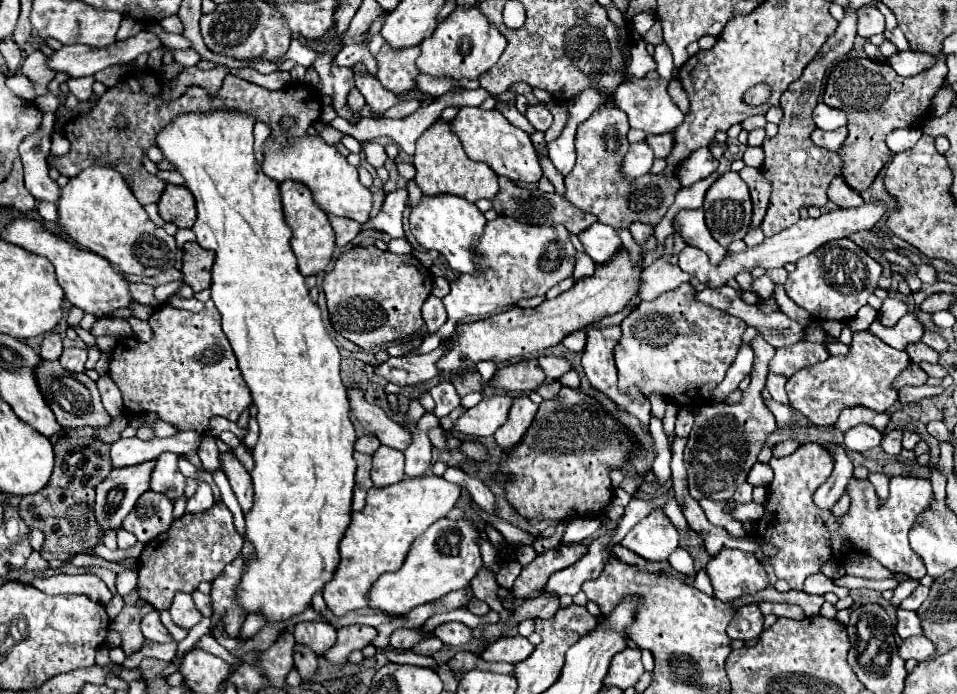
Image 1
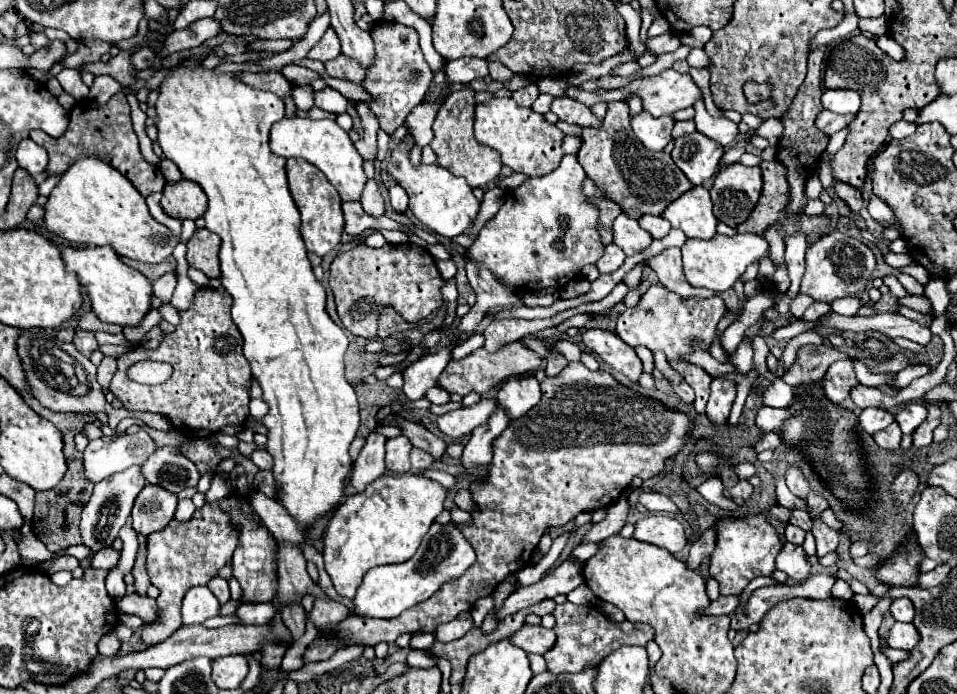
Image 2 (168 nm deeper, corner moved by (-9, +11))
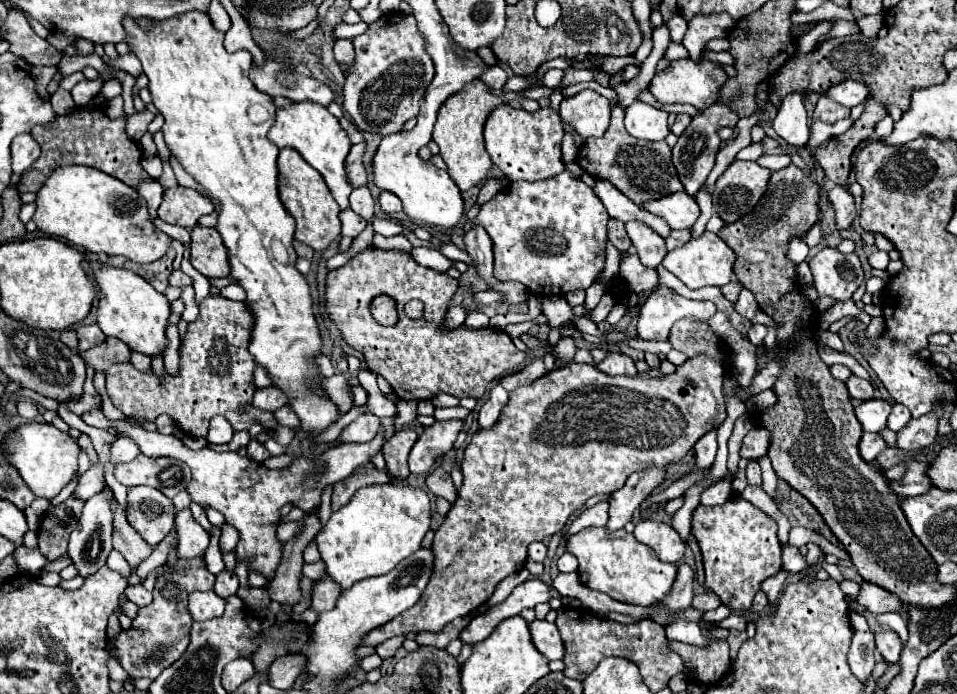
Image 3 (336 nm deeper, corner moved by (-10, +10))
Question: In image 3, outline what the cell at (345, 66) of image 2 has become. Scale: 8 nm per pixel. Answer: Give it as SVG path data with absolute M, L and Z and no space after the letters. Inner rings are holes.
M337 40L333 47L333 53L338 66L342 66L344 74L346 74L350 70L350 64L354 64L352 40Z

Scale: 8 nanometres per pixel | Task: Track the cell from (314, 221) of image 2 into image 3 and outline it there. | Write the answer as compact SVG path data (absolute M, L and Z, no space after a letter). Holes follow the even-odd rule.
M282 148L280 156L278 156L278 190L280 190L280 198L286 206L286 210L294 216L296 220L296 240L312 246L316 252L326 250L328 244L332 244L342 230L340 218L338 218L338 202L334 200L334 196L330 194L330 190L326 188L326 182L322 180L320 172L316 172L306 160L302 160L302 156L292 150L292 148Z

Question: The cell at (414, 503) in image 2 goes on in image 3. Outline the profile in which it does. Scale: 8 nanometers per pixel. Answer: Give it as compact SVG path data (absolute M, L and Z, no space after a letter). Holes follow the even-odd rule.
M372 484L360 488L346 506L342 506L338 512L332 512L328 524L316 536L318 552L326 564L326 572L332 576L332 580L338 582L340 590L352 588L358 580L370 576L382 576L390 572L398 562L402 562L420 548L422 538L430 530L430 520L432 520L430 512L432 512L432 502L428 492L424 492L422 488L396 486L396 484Z

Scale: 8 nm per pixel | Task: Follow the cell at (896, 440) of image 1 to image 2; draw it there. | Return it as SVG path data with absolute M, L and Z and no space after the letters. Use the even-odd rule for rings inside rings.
M891 423L887 429L873 433L875 443L881 449L889 449L889 451L897 451L899 443L901 443L901 429L897 427L897 423Z

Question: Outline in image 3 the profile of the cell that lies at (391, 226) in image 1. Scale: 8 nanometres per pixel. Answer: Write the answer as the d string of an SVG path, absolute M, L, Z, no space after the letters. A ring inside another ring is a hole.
M382 192L380 194L380 204L382 204L382 210L386 214L398 214L402 210L402 202L392 192Z

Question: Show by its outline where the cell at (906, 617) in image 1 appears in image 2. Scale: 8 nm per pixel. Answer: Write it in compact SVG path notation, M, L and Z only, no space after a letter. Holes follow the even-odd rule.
M907 597L893 599L889 611L895 617L895 621L903 621L903 623L911 623L913 621L913 603Z

